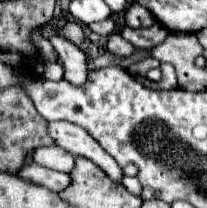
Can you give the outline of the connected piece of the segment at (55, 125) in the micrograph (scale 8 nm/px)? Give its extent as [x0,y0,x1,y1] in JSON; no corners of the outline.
[48,122,122,182]

